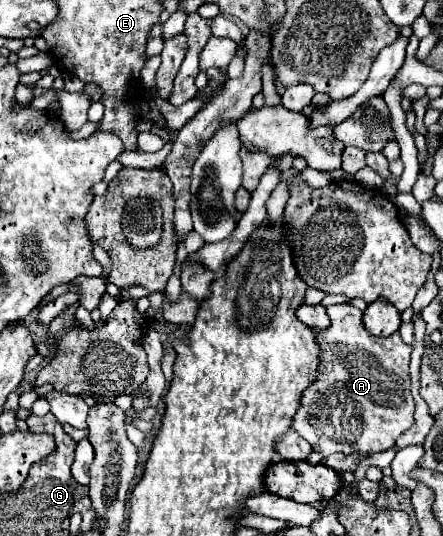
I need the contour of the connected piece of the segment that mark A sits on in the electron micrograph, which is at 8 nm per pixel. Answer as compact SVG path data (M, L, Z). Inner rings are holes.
M331 305L331 307L327 307L327 315L329 315L329 319L331 319L331 325L327 327L327 329L323 329L323 331L319 331L317 333L317 345L319 345L319 349L321 349L321 355L319 355L319 367L317 367L317 381L309 387L309 389L305 389L303 391L303 399L301 399L301 409L297 411L297 415L295 415L295 419L293 419L293 429L305 439L305 441L309 441L309 445L313 447L313 451L315 453L319 453L319 455L331 455L331 453L345 453L345 455L349 455L349 453L353 453L353 451L359 451L359 453L379 453L379 451L385 451L385 449L389 449L389 447L393 447L395 445L395 439L403 433L403 431L407 431L415 423L413 421L413 411L415 411L415 401L413 401L413 397L411 397L411 381L409 381L409 359L411 359L411 349L409 349L409 345L405 345L403 341L401 341L401 337L399 337L399 333L393 333L391 337L387 337L387 339L379 339L379 337L373 337L371 333L367 333L367 329L363 327L363 321L361 321L361 311L357 309L357 307L353 307L353 305ZM327 399L331 399L331 403L335 401L335 399L339 399L339 413L331 413L331 411L337 411L337 409L329 409L329 407L333 407L333 405L327 405Z

